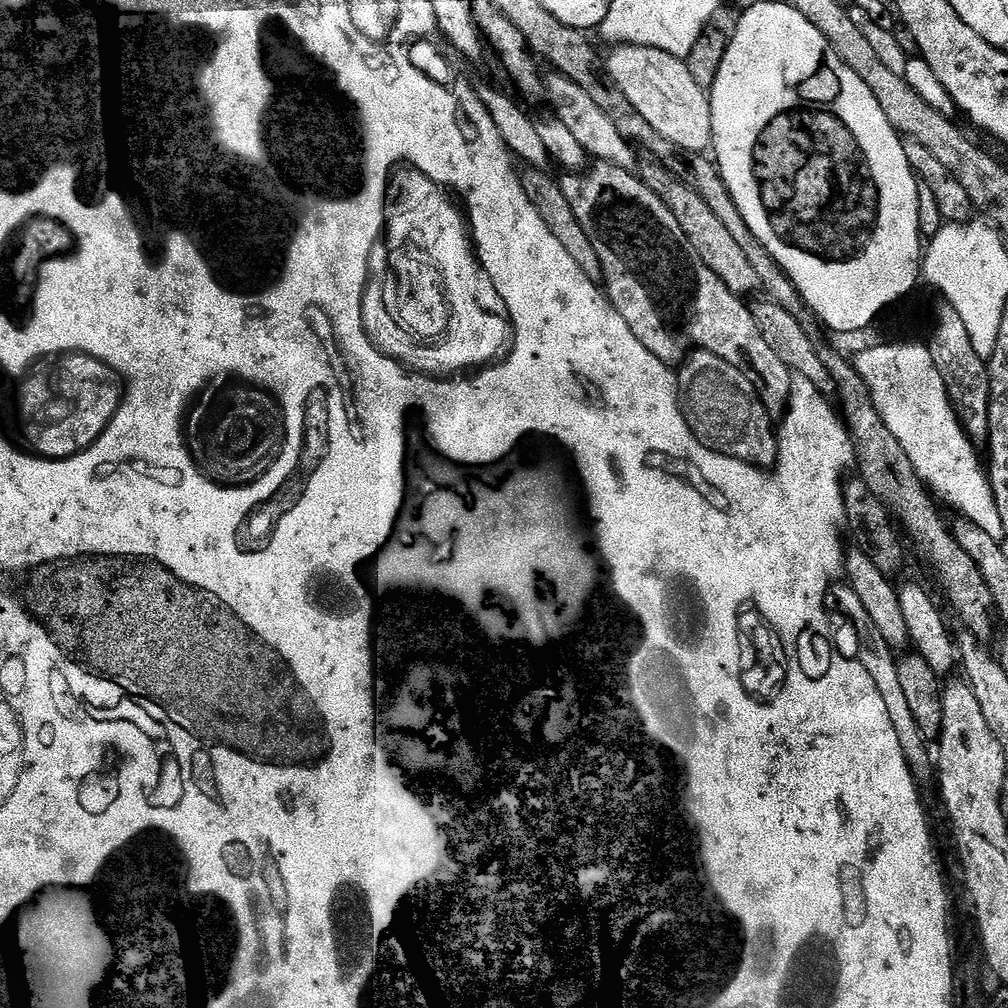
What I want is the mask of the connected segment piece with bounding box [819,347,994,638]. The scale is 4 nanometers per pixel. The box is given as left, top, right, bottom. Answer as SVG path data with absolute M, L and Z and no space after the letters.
M821 347L819 354L822 366L826 366L826 370L832 375L834 396L840 399L842 419L848 429L848 435L852 437L852 447L856 450L854 464L857 469L860 467L858 476L865 480L870 490L888 508L898 521L903 535L908 540L912 539L912 544L920 551L921 558L932 567L949 606L960 615L960 620L964 623L961 625L975 636L988 638L992 632L992 620L994 624L992 595L974 558L970 558L970 554L966 554L966 550L958 546L958 542L952 536L949 521L944 521L939 510L932 505L933 497L920 475L915 472L906 451L902 450L897 438L891 434L885 413L883 415L876 409L876 404L872 401L874 392L856 373L853 361L832 348Z

